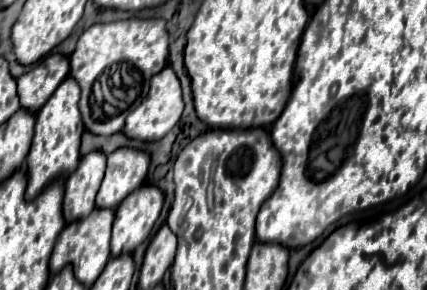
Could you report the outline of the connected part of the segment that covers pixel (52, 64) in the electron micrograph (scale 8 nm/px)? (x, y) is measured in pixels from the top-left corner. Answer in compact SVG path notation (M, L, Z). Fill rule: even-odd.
M63 54L45 56L29 72L17 78L21 106L31 112L37 112L53 94L53 90L67 78L67 74L69 74L67 56Z

